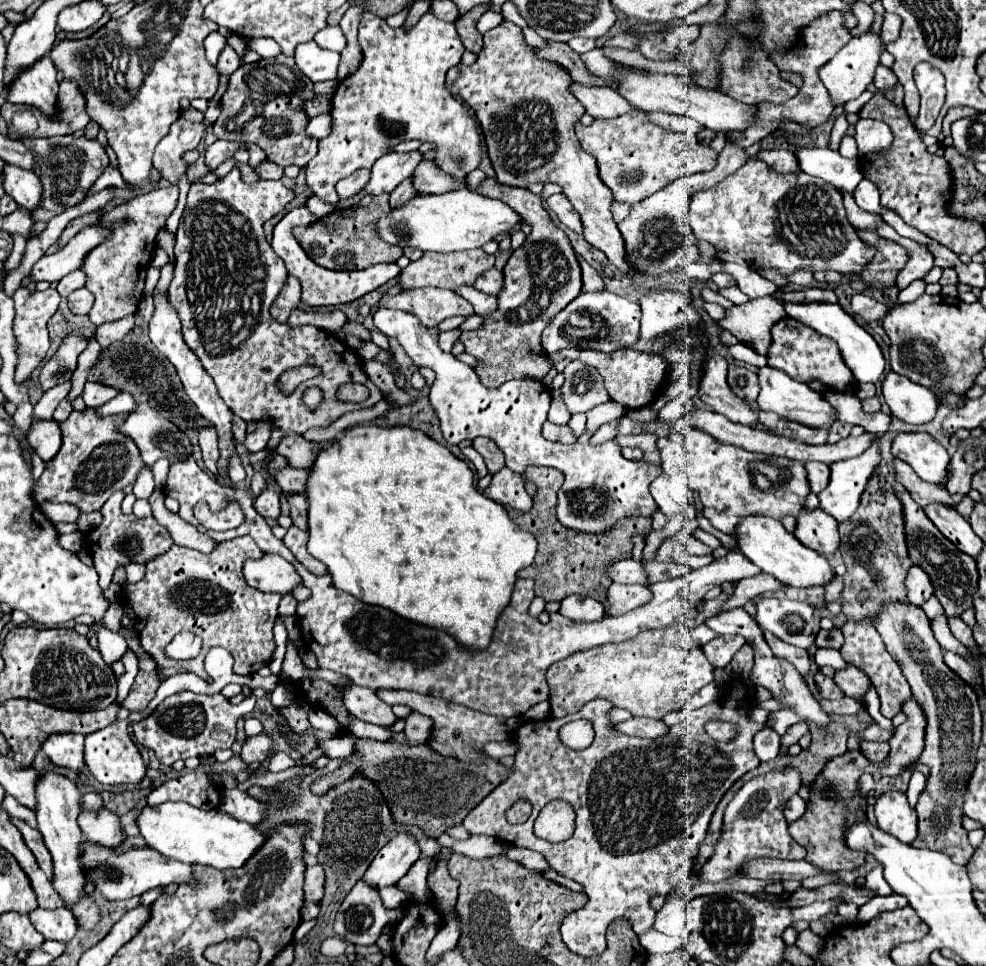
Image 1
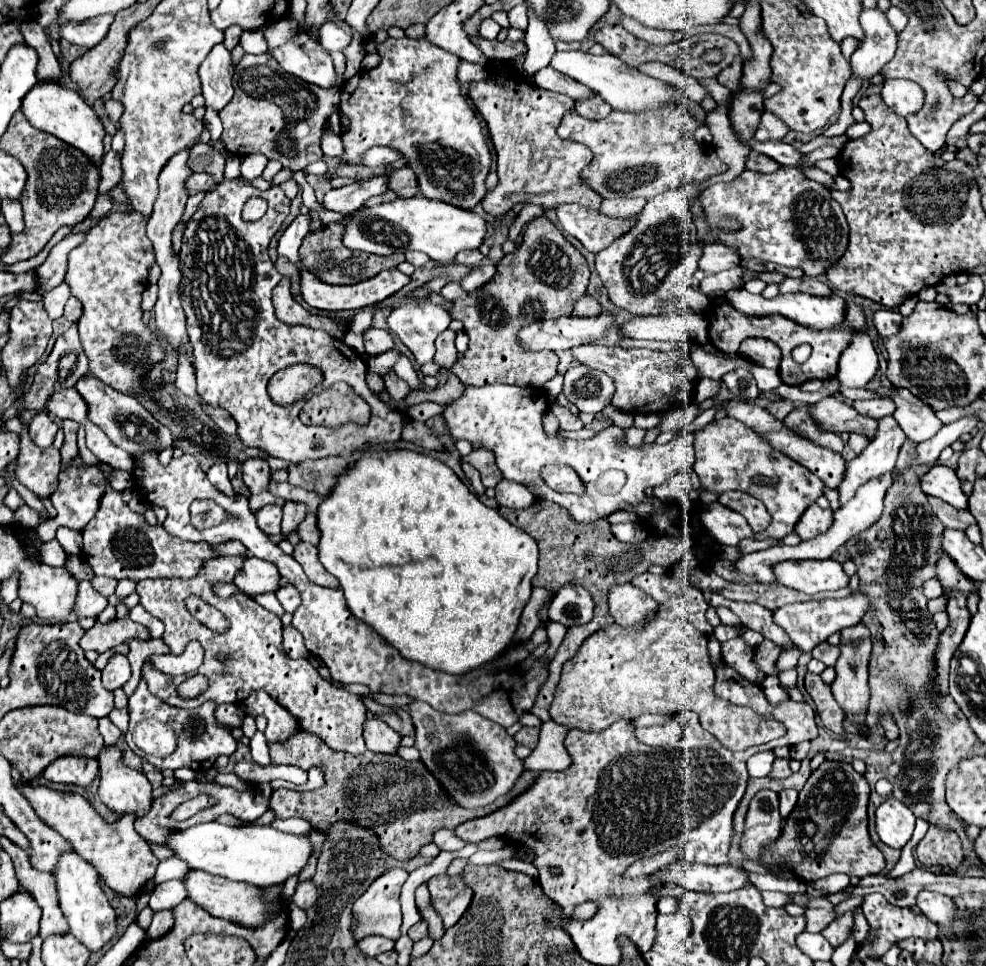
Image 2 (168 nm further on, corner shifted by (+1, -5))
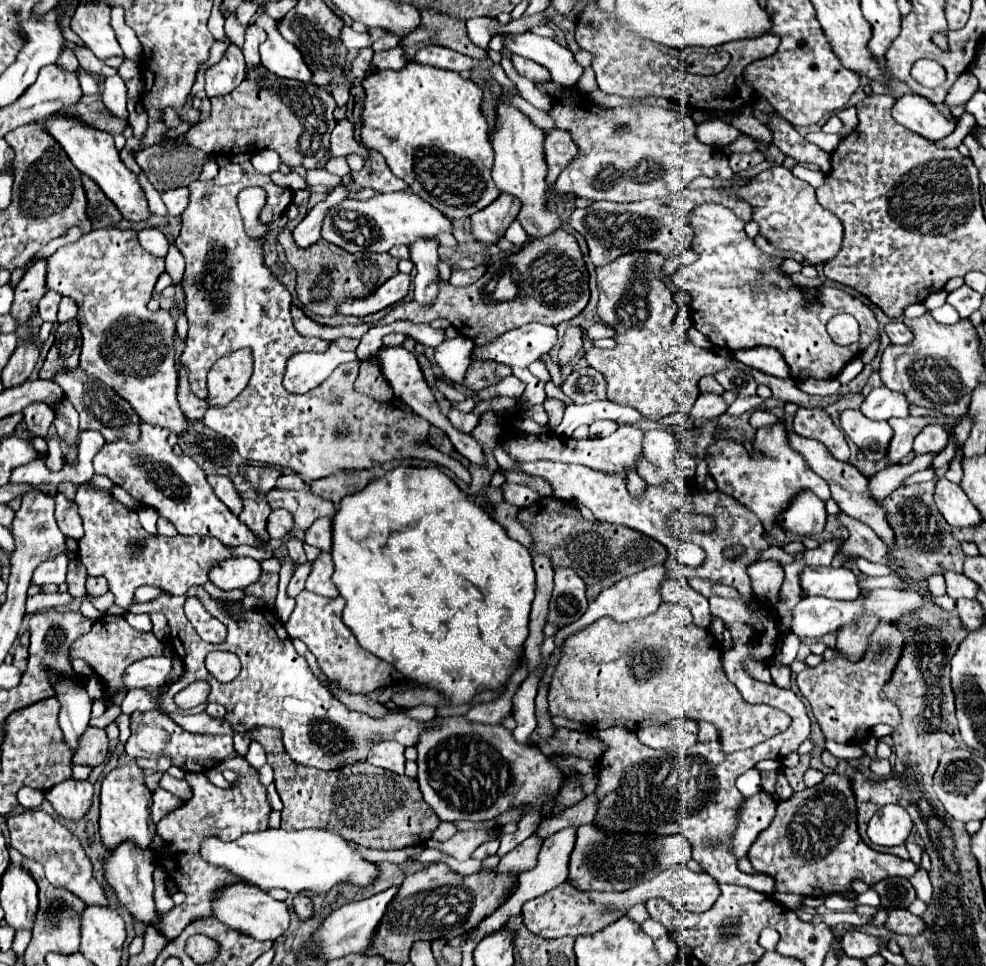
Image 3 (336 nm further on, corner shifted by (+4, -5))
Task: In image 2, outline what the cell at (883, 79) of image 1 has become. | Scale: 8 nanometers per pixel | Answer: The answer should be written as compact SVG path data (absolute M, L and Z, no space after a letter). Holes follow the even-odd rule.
M886 80L882 98L902 118L920 112L924 106L924 90L910 80Z

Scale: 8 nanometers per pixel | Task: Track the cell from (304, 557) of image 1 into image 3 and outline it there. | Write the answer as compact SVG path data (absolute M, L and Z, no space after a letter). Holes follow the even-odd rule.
M321 552L313 562L311 562L311 574L307 578L307 586L309 592L327 596L327 598L335 598L339 596L337 586L331 582L331 554L329 552Z

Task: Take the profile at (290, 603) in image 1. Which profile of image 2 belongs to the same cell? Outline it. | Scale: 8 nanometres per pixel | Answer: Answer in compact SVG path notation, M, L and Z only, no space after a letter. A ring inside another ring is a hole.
M286 584L286 586L278 588L276 590L276 598L280 600L280 604L284 606L286 612L294 612L300 606L300 592L292 584Z

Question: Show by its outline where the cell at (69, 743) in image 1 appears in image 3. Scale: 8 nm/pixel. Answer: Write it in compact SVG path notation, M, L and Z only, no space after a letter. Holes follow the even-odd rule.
M67 778L45 792L45 798L53 804L55 812L63 818L79 820L91 806L93 784L89 780Z

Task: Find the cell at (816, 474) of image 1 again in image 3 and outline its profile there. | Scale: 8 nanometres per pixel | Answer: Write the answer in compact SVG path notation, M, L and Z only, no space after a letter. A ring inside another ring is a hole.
M843 512L837 514L837 520L849 530L849 538L837 550L831 562L833 566L841 566L847 556L861 556L861 558L867 558L869 562L887 564L887 546L869 526L865 526L855 518L849 518Z

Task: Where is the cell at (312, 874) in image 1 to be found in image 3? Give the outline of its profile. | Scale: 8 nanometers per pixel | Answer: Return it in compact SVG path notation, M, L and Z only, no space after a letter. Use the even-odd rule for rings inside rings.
M297 894L293 900L293 908L299 914L299 918L309 918L313 914L313 904L309 900L309 896L305 894Z

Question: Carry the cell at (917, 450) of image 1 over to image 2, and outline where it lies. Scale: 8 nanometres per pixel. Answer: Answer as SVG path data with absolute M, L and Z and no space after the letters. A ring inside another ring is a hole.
M940 464L932 466L930 474L922 476L922 490L928 496L940 498L958 510L968 508L968 496L962 492L956 472L948 466L940 466Z

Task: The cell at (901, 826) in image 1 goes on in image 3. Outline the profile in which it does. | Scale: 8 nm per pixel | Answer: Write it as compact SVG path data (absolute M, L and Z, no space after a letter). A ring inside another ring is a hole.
M885 804L869 820L867 834L873 844L901 846L901 844L905 844L911 828L913 828L913 822L905 808L901 808L897 804Z

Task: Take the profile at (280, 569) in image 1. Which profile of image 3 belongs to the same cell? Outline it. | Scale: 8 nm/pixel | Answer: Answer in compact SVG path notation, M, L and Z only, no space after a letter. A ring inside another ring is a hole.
M229 558L211 570L211 582L221 590L245 590L261 576L261 566L253 558Z

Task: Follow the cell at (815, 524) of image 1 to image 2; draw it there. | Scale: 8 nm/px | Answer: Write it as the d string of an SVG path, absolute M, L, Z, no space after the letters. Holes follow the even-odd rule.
M812 504L802 514L802 518L798 520L798 526L794 530L802 540L810 540L810 538L826 532L830 528L830 522L832 522L832 510L822 510L818 504Z

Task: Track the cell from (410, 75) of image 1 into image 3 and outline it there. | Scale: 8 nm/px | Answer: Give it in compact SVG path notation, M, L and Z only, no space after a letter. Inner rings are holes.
M409 62L401 70L379 70L377 74L367 76L363 80L363 90L361 142L367 148L377 150L385 158L389 170L405 180L417 196L431 202L431 206L451 220L467 218L499 196L499 190L491 180L493 150L487 140L487 122L479 110L483 90L473 80L465 80L453 70Z

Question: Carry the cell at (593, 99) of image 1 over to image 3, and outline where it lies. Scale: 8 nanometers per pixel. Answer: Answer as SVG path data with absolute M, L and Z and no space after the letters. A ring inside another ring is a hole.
M515 54L513 56L513 66L515 66L515 70L521 76L525 76L531 82L549 82L551 80L551 74L547 72L547 68L543 68L543 66L539 66L539 64L523 58L523 56Z

